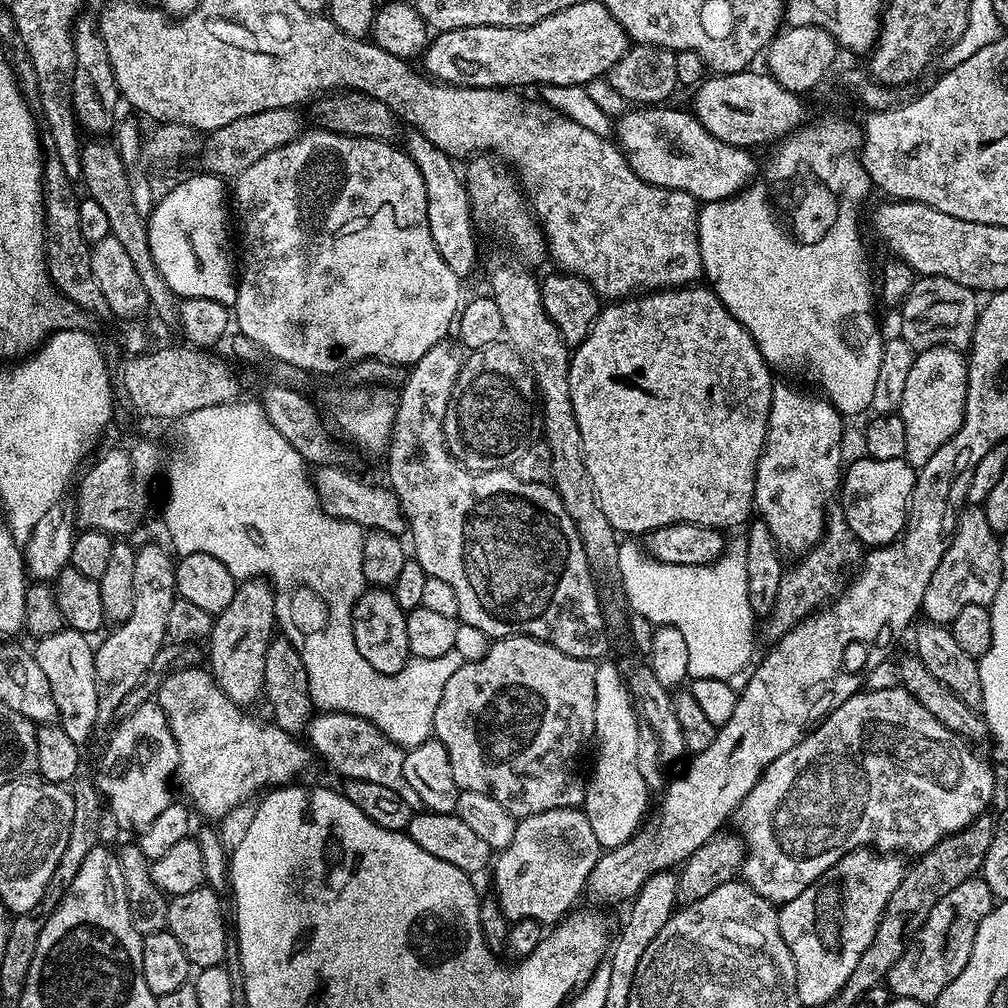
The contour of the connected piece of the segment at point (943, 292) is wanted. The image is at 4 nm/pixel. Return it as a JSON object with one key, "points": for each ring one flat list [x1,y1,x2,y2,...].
{"points":[[921,276,908,291,908,297,899,309,899,339,904,340,917,353,931,348,964,350,971,345,972,331,978,315,977,293,950,278]]}

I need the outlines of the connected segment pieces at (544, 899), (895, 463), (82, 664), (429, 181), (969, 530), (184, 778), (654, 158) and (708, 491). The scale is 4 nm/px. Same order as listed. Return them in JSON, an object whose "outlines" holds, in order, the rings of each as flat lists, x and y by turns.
{"outlines":[[[580,808,546,810,542,814,523,817,517,823,510,846,499,849,495,857,491,869,492,880,496,883,494,899,509,922,539,920,541,925,551,925,569,915,574,908,572,903,579,896,585,895,590,870,594,870,601,854,598,838,594,838,594,829,590,826,588,816]],[[865,455,864,460,856,460,847,465,842,476,842,511,850,530,860,539,861,545,879,546,889,544,902,535,904,524,908,521,908,502,916,485,917,469,908,465,908,461,898,458,875,460]],[[65,627,58,634,50,634,49,636,39,637,35,641,36,648,34,647,34,655,36,657,36,661,38,662,38,666,42,666,42,674,46,674,46,682,50,682,50,694,54,694,54,706,56,707,56,714,58,717,58,723,62,730,66,730,66,734,72,741,76,744,84,746,87,745,86,742,92,736,92,731,98,728,96,719,98,718,98,686,96,685,96,675,94,674,94,648,90,643,88,645,89,637,82,632,76,632,70,627]],[[412,130,407,133,408,157,418,166,426,186,426,214,428,215,428,236,434,238,436,255,439,263,445,268,454,270,454,274,467,278,476,268,476,259,480,252,476,249,478,229,472,223,472,203,464,185,461,173,456,172,453,157,448,156,434,142,430,142,422,133]],[[968,506,961,511,956,533,952,535,952,545,946,550,942,562,938,562,938,570,934,570,934,578,930,578,930,586,926,586,922,612,931,623,948,626,966,606,991,605,1002,582,1000,541,998,533,990,530,983,507]],[[207,667,170,673,154,700,166,714,178,746,180,765,175,779,188,795,187,803,208,819,205,821,216,822,212,820,230,815,239,804,269,786,291,785,292,779,308,768,309,745,299,744,293,733,283,732,274,722,263,724,247,716,248,712,223,692]],[[636,106,619,117,614,128,614,136,619,147,628,158,628,164,646,182,659,188,673,188,690,194,698,202,725,200,741,192,758,176,758,164,751,151,746,148,735,148,710,134,706,126,691,111,683,112,672,106]],[[700,287,652,290,647,294,621,298,601,307,590,334,581,344,575,345,568,362,570,402,574,402,574,418,578,418,578,430,582,434,582,454,586,458,586,470,590,470,590,482,594,482,602,514,606,514,606,522,610,522,610,526,620,534,647,534,656,528,671,524,697,524,707,528,729,530,728,528,738,527,740,523,743,525,754,512,756,467,768,433,774,372,762,358,754,338,750,338,748,331,732,317,730,310,722,306,711,287]]]}

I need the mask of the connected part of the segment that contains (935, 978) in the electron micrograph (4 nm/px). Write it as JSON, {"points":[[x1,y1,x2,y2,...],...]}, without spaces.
{"points":[[973,878,962,882,962,886,954,886,946,898,930,910,930,918,926,918,919,932,911,937,908,949,894,962,888,971,886,987,893,997,914,998,925,1006,931,1005,966,970,966,962,970,962,974,934,978,934,978,926,986,914,994,907,994,897,990,886,982,878]]}

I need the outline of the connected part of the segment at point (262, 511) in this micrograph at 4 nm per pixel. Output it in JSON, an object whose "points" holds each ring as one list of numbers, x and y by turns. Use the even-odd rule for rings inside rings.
{"points":[[255,399,223,404,222,406,206,406,206,410,194,410,194,414,181,416,176,428,176,444,180,449,177,450,166,464,166,476,168,472,168,501,164,504,164,528,168,531,168,536,172,539,171,547,175,549,180,556,201,552,202,554,211,554,213,558,218,558,226,570,236,581,255,580,260,577,267,578,276,595,276,618,278,628,283,635,288,637,298,654,302,654,302,666,306,666,308,675,308,689,312,695,312,703,320,712,345,712,366,718,386,738,390,738,395,744,407,750,418,746,422,742,433,739,434,733,434,710,438,710,438,702,442,702,442,690,446,690,446,682,450,682,454,670,458,670,466,663,466,656,460,653,460,650,453,650,442,654,440,658,416,658,409,657,408,664,398,674,387,676,378,674,362,654,358,654,358,646,354,642,354,630,352,629,352,608,356,605,356,600,366,590,366,581,362,574,362,546,366,535,365,529,359,528,354,522,349,520,339,520,336,516,331,516,321,505,318,494,312,486,310,479,309,465,305,464,298,450,274,430,270,418,266,418,266,410]]}

